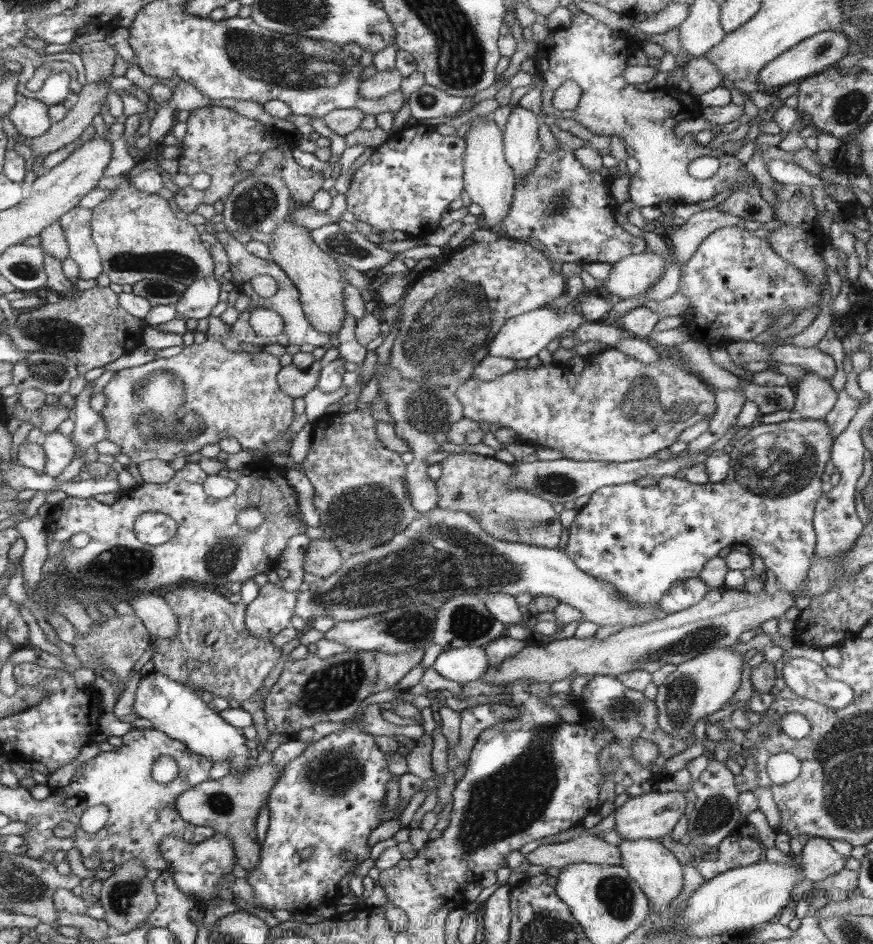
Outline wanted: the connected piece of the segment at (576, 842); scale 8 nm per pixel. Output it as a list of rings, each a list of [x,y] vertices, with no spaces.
[[[586,831],[569,841],[540,845],[528,852],[525,859],[530,864],[558,869],[582,862],[606,866],[618,866],[622,862],[618,846],[612,846],[598,834]]]

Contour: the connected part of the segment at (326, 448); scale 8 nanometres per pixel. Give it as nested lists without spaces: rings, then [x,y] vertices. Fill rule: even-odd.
[[[357,408],[351,412],[337,414],[325,414],[322,418],[315,421],[312,427],[312,440],[310,449],[304,462],[301,464],[304,468],[306,476],[314,486],[314,506],[316,507],[316,513],[320,514],[320,527],[324,530],[326,539],[334,541],[334,545],[339,549],[343,556],[349,557],[354,554],[366,552],[374,549],[376,546],[383,546],[391,541],[396,535],[399,535],[407,529],[412,522],[416,521],[420,516],[424,516],[424,513],[415,512],[411,506],[410,492],[406,490],[406,464],[400,460],[400,453],[388,450],[378,438],[376,438],[376,424],[374,424],[374,418],[370,414],[370,410],[367,408]]]

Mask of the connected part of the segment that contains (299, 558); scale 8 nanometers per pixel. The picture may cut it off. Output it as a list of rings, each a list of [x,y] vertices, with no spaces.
[[[305,534],[293,537],[287,543],[286,549],[280,554],[279,567],[287,569],[290,575],[280,582],[280,585],[288,592],[298,591],[304,578],[304,560],[309,550],[311,540]]]

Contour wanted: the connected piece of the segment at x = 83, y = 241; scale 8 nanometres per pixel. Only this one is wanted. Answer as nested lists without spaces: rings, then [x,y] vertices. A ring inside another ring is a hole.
[[[76,206],[71,212],[60,217],[60,225],[65,232],[70,258],[78,264],[82,280],[98,279],[102,274],[102,264],[98,256],[99,247],[90,238],[92,212],[88,208]]]

